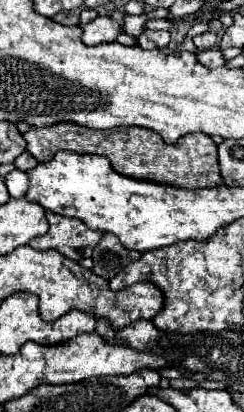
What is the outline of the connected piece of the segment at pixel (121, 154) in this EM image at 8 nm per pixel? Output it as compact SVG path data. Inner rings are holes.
M58 122L54 126L46 128L28 128L22 138L26 140L26 150L38 160L38 162L50 162L58 150L72 150L80 154L98 154L110 160L110 166L118 174L126 174L128 178L136 180L148 180L168 186L180 186L188 190L196 188L210 188L220 186L222 178L218 174L218 156L216 156L216 144L210 136L204 134L190 134L186 138L180 138L176 144L166 144L158 138L158 134L152 134L152 130L142 130L136 126L118 128L118 130L92 130L78 126L74 122Z

